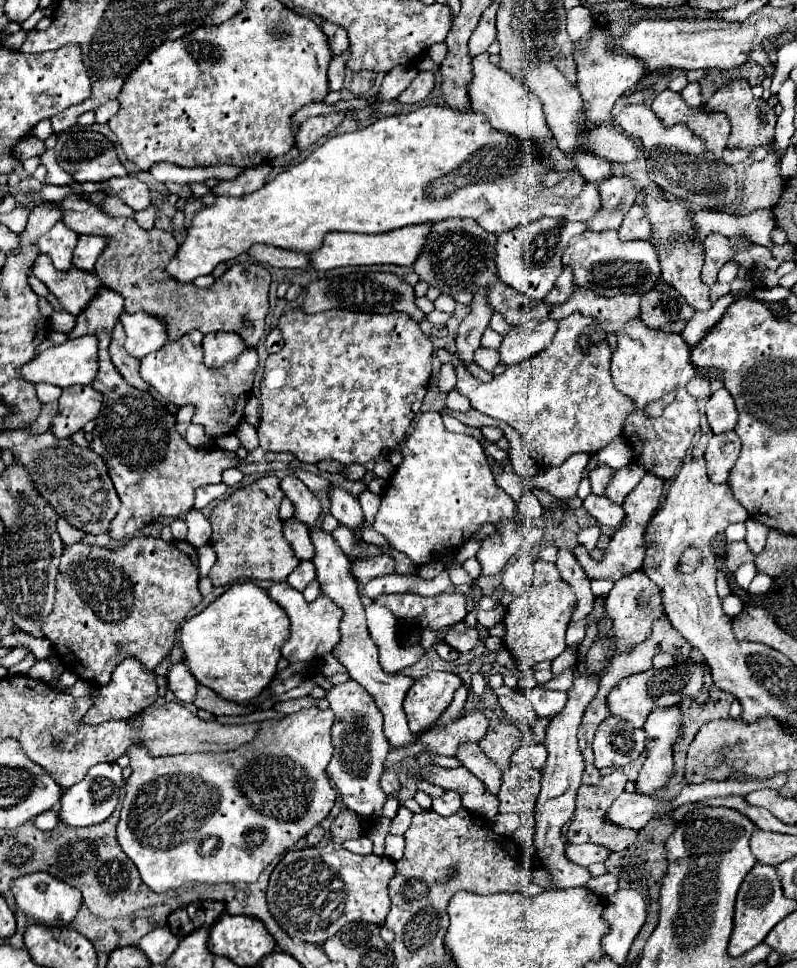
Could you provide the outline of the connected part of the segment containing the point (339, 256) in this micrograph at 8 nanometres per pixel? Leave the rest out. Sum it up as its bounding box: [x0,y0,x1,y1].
[310,224,430,272]

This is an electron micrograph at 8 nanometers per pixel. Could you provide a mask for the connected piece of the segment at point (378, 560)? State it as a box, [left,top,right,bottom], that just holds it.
[352,556,394,584]

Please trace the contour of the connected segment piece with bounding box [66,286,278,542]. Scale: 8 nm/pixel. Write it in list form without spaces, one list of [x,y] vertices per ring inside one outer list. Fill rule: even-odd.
[[[100,286],[96,296],[88,302],[88,306],[76,316],[76,324],[68,338],[78,338],[84,334],[94,334],[100,340],[100,370],[92,386],[102,394],[104,404],[102,412],[96,418],[92,450],[98,452],[106,460],[108,472],[112,476],[114,488],[120,496],[120,510],[108,528],[108,536],[112,542],[124,540],[124,536],[132,536],[136,530],[154,522],[156,518],[178,518],[186,514],[194,504],[194,490],[206,484],[222,482],[224,468],[252,464],[252,462],[278,462],[278,452],[266,452],[256,448],[248,452],[246,458],[238,458],[230,450],[222,448],[192,448],[186,440],[176,432],[174,414],[162,406],[150,392],[140,392],[130,388],[122,376],[118,376],[116,368],[110,364],[108,344],[110,332],[114,328],[114,320],[118,320],[122,306],[122,296],[106,286]]]

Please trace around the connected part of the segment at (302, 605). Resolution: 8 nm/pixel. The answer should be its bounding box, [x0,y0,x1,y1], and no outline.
[268,582,342,680]

